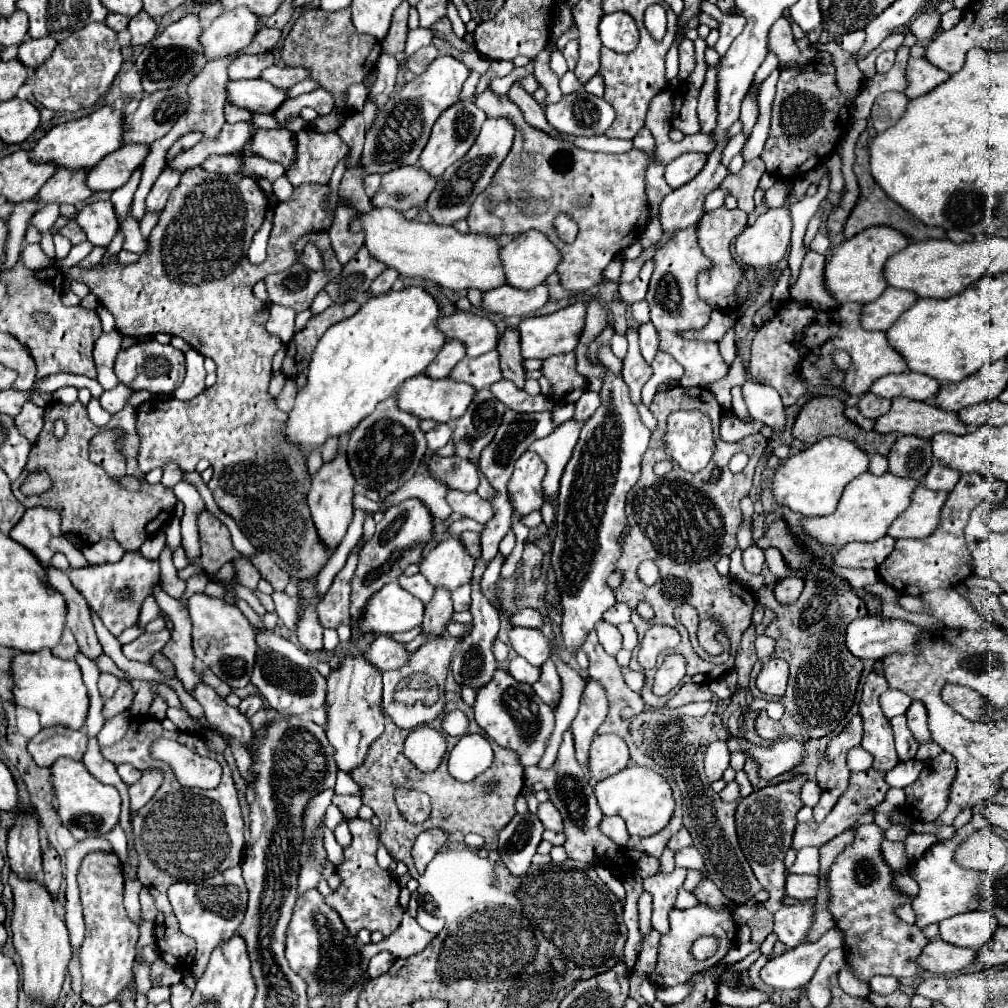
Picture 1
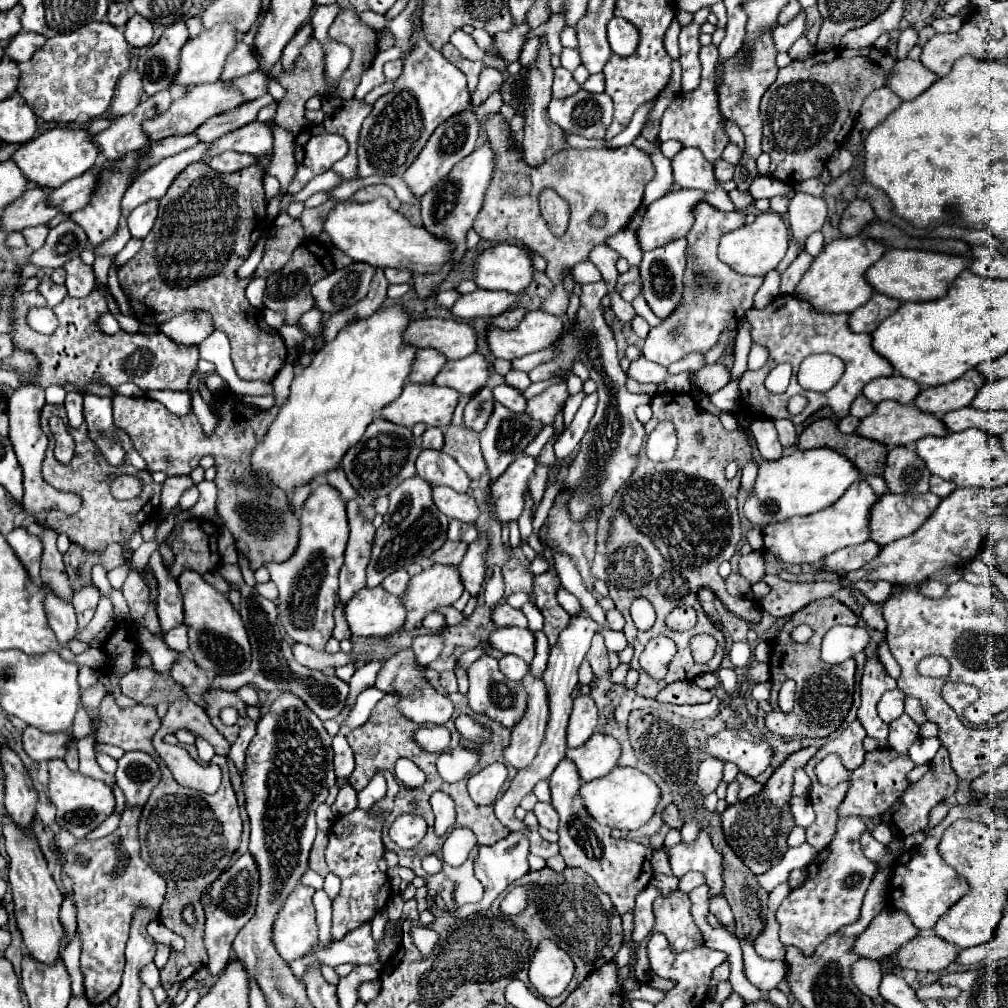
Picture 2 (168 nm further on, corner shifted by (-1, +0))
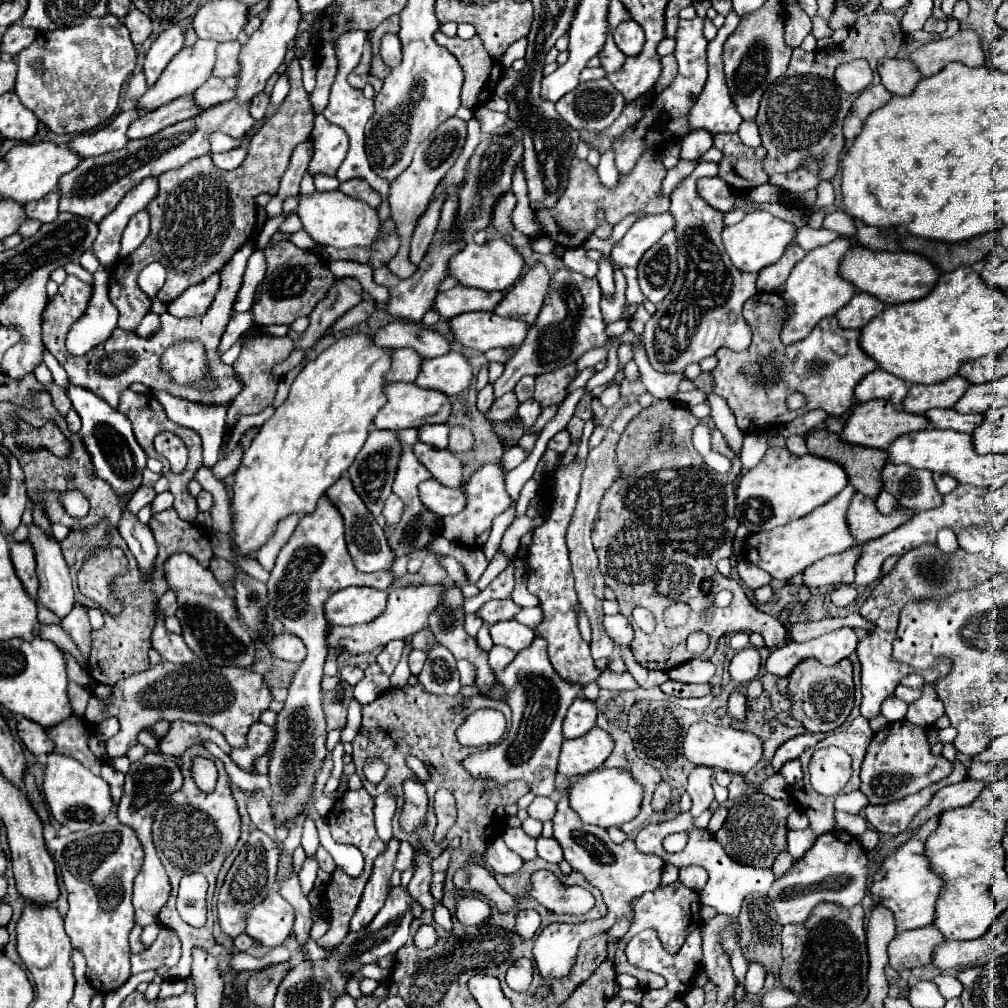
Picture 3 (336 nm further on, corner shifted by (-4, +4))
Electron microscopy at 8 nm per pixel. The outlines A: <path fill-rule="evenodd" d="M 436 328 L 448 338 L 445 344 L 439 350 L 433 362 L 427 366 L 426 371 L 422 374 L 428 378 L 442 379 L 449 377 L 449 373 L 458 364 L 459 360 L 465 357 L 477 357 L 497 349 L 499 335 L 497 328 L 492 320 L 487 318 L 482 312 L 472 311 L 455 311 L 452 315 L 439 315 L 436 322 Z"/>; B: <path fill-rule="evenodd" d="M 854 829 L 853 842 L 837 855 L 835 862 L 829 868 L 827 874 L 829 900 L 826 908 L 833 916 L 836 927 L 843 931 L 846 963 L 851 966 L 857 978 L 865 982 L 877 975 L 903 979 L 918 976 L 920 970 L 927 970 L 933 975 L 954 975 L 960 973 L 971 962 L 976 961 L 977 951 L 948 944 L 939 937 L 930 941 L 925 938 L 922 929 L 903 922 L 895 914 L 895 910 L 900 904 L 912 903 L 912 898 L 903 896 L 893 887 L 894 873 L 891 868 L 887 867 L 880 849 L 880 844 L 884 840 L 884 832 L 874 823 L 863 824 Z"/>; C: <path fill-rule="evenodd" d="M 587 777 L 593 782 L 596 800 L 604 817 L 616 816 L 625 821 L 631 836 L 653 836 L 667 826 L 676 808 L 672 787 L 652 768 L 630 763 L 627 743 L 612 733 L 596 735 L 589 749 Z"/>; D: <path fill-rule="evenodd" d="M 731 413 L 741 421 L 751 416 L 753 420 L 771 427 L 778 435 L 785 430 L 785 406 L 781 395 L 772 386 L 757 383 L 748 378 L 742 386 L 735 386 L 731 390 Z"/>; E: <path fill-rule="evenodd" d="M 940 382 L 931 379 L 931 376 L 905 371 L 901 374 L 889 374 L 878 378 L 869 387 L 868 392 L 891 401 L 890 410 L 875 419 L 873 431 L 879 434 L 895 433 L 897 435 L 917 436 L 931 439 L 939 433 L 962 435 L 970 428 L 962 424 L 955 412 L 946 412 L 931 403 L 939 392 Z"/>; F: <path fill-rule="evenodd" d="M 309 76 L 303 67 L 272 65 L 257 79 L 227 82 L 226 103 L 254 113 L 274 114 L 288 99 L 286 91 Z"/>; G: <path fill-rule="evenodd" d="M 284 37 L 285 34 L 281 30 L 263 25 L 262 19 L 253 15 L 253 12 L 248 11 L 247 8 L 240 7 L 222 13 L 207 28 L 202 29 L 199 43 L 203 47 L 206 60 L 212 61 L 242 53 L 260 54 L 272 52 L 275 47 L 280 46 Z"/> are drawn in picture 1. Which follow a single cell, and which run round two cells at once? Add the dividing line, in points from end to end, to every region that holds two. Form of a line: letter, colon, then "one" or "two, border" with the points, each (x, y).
A: two, border (448, 339), (458, 340), (463, 345), (466, 356)
B: two, border (929, 940), (915, 959), (919, 970)
C: two, border (629, 763), (615, 773), (593, 782)
D: two, border (742, 386), (741, 395), (750, 415)
E: two, border (890, 400), (901, 396), (930, 402)
F: two, border (259, 79), (265, 79), (276, 87), (286, 90)
G: two, border (262, 23), (251, 42), (237, 53)

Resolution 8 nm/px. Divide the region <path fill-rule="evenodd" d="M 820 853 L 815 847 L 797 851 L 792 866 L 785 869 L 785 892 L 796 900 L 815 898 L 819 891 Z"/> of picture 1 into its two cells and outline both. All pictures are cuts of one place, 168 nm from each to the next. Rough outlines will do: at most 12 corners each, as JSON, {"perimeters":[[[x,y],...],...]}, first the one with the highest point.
{"perimeters":[[[815,847],[797,851],[788,874],[819,875],[820,853]],[[788,874],[785,892],[796,900],[815,898],[818,875]]]}

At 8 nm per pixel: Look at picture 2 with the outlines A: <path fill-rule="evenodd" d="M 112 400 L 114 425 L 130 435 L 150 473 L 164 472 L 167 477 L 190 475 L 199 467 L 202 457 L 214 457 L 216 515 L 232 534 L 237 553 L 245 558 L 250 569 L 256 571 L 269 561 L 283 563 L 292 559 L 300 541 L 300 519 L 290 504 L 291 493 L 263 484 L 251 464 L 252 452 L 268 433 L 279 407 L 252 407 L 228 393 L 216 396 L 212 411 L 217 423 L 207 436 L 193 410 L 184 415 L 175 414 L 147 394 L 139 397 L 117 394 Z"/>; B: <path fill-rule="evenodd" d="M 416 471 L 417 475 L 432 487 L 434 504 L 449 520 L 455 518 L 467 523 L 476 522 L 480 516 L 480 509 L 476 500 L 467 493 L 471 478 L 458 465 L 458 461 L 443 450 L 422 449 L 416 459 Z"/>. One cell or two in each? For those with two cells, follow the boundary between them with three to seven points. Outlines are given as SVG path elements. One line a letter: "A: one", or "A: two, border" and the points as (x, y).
A: one
B: two, border (432, 488), (435, 485), (447, 485), (457, 491), (466, 493)

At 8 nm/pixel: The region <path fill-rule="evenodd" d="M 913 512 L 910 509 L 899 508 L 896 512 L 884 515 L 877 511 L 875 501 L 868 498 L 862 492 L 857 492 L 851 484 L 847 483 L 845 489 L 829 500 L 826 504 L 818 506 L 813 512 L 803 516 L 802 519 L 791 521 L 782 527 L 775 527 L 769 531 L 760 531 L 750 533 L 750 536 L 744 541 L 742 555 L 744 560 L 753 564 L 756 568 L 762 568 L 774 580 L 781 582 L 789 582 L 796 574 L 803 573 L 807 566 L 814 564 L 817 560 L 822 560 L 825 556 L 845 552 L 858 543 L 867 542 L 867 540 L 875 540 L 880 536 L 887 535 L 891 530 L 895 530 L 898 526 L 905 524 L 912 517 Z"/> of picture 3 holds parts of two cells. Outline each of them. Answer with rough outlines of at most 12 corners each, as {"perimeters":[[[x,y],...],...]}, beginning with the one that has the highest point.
{"perimeters":[[[855,488],[802,519],[750,533],[744,560],[787,583],[857,544],[847,507]],[[855,491],[846,523],[856,543],[875,540],[905,524],[910,509],[884,515]]]}

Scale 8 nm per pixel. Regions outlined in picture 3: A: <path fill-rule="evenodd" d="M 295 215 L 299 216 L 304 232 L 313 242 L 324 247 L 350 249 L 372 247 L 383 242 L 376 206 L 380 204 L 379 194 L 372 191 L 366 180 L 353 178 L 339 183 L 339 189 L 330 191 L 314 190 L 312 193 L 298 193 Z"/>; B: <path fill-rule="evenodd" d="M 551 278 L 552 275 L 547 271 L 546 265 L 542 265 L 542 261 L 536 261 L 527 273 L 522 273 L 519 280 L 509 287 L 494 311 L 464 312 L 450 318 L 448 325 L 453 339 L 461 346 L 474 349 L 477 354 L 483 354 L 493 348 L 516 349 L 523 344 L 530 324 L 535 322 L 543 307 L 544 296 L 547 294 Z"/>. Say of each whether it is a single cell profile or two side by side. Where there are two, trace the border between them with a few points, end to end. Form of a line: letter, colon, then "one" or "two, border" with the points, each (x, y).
A: two, border (337, 189), (347, 196), (367, 203), (375, 209)
B: two, border (493, 311), (502, 317), (520, 319), (529, 324)

